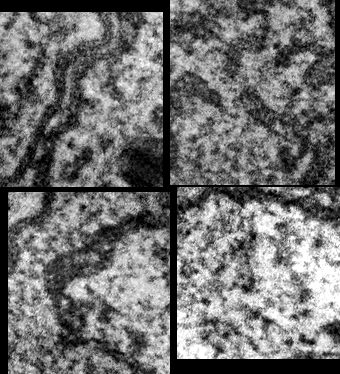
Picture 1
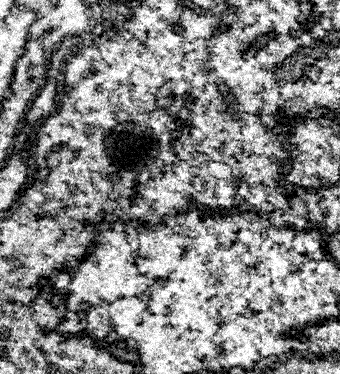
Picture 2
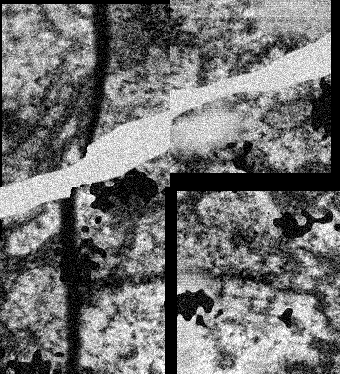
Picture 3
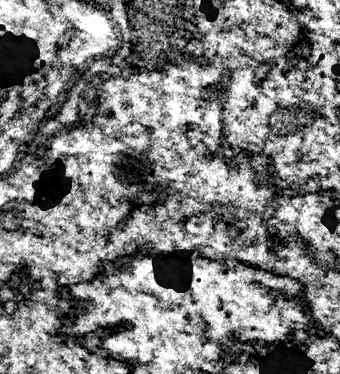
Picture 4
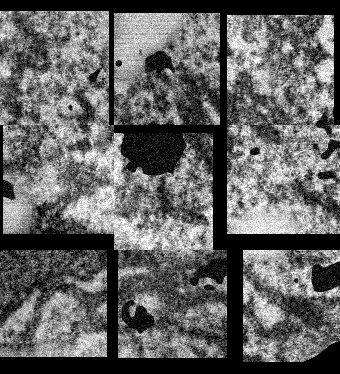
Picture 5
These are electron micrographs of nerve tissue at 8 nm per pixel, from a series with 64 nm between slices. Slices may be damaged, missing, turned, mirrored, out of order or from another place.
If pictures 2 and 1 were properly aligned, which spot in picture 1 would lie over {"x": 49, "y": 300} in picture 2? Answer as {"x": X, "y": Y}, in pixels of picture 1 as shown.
{"x": 76, "y": 305}

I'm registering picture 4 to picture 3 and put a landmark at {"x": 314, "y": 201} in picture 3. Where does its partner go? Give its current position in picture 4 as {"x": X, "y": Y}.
{"x": 302, "y": 183}

